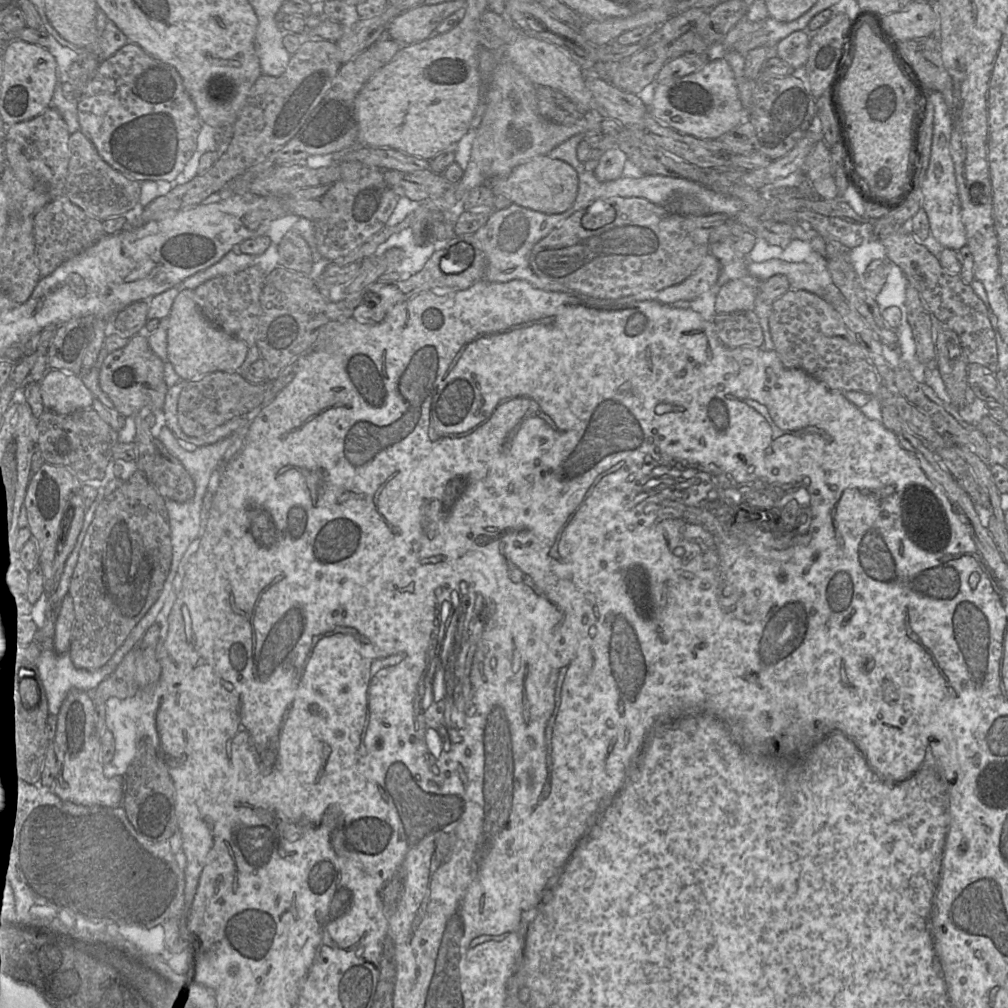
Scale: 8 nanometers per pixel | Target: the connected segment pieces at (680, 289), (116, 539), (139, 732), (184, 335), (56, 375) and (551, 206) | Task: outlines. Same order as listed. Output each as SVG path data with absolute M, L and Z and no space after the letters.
M709 253L699 267L683 282L659 291L642 291L615 301L657 301L662 304L672 305L676 301L680 300L693 300L715 285L718 280L719 273L720 263L716 257Z
M149 482L124 483L103 500L82 542L68 592L75 613L68 653L76 668L93 671L110 660L160 597L172 555L165 500Z
M158 682L155 686L139 689L135 696L125 699L109 697L105 702L105 719L107 729L113 734L115 751L113 759L104 766L104 775L107 778L124 775L138 751L138 743L143 738L149 738L153 745L158 745L156 729L156 712L161 700L161 687Z
M185 289L177 295L168 319L167 356L182 380L198 381L214 372L235 373L244 363L249 347L203 316L195 302L194 290Z
M48 369L39 383L43 404L47 410L67 415L92 408L93 395L79 375Z
M540 155L518 165L505 177L491 179L487 185L495 195L504 195L516 205L546 214L560 214L573 205L579 180L576 170L568 163Z

